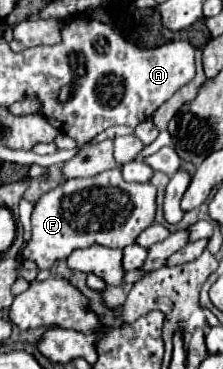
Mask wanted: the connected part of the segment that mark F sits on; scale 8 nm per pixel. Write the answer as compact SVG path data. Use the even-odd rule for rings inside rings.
M120 168L96 174L92 178L72 178L38 198L32 212L32 238L24 250L24 258L36 262L38 270L44 270L44 268L52 268L56 260L68 258L70 252L78 248L88 248L92 244L100 244L108 248L126 248L136 242L142 230L154 224L154 216L156 216L156 188L152 184L126 182L122 178Z

